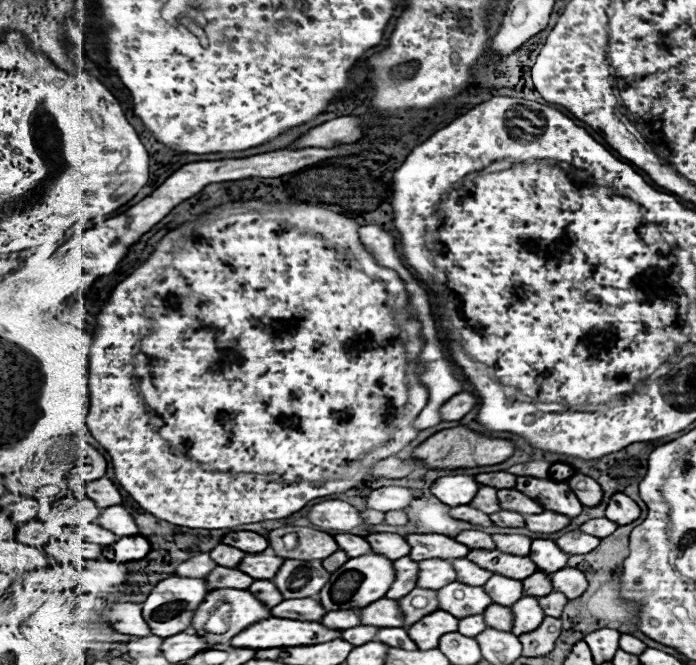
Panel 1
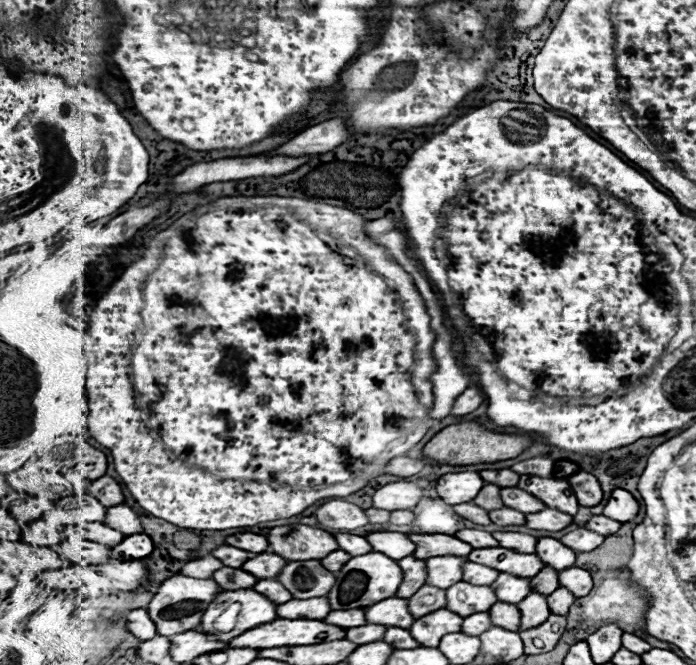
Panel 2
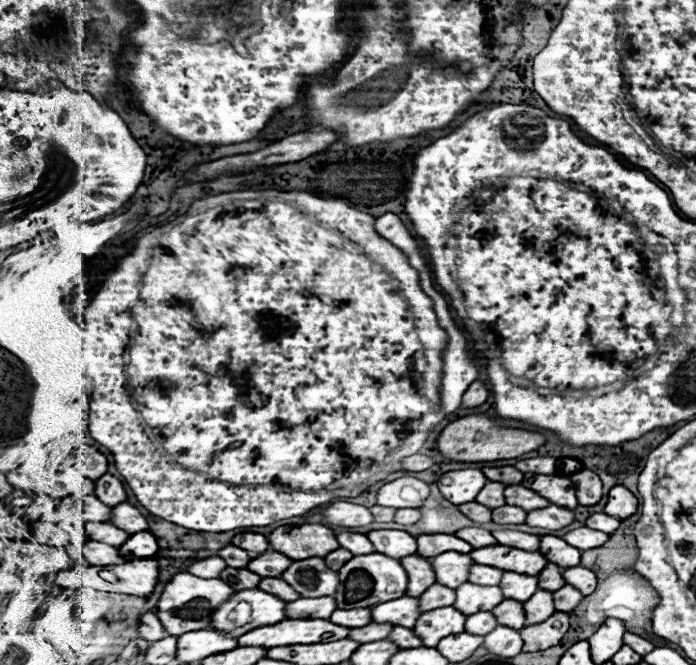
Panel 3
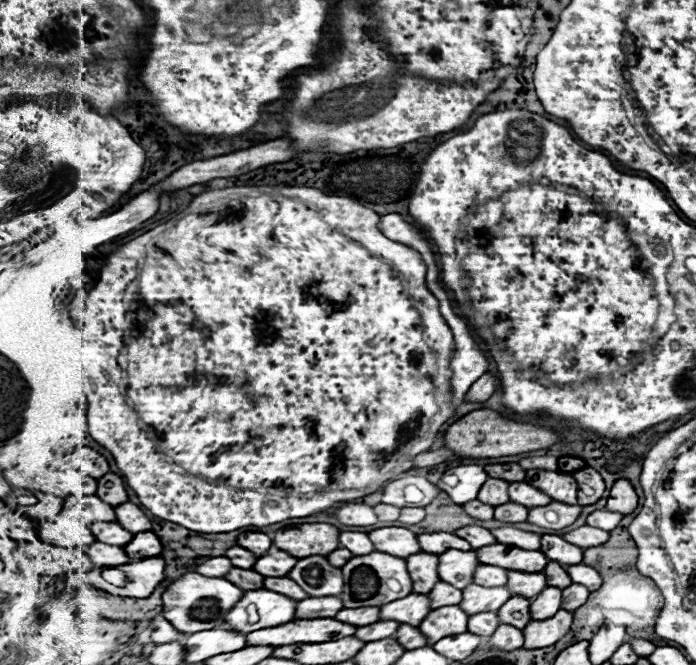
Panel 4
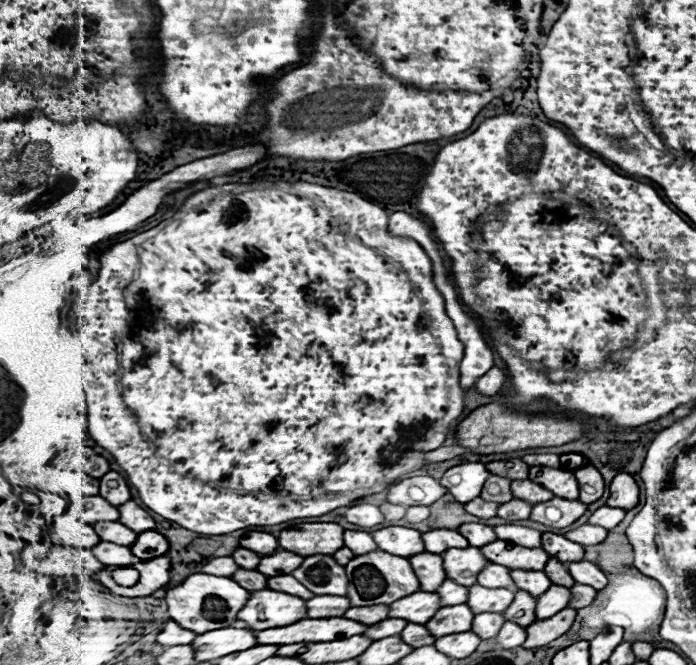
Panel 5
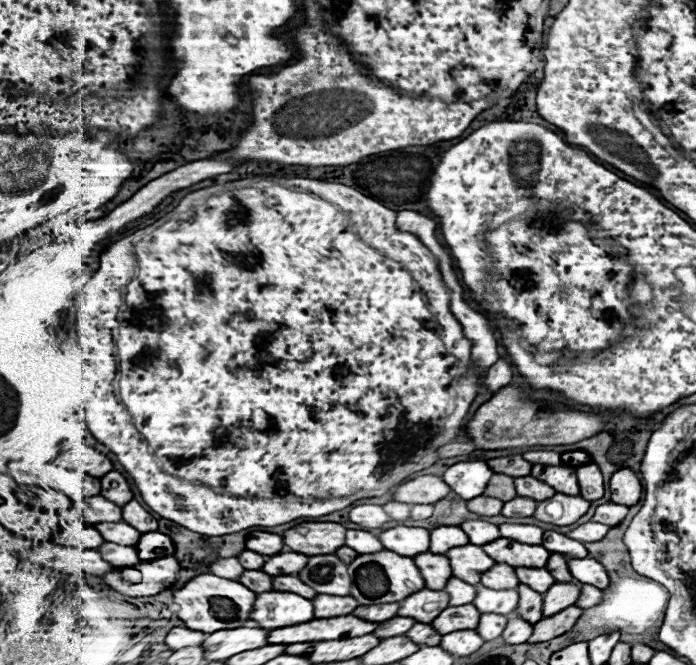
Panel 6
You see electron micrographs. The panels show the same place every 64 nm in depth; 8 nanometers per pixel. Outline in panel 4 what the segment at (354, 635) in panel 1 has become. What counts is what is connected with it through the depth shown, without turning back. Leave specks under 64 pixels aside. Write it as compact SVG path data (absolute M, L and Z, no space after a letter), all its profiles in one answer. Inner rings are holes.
M380 620L376 624L368 624L356 630L356 638L366 640L366 642L374 642L374 640L384 640L388 636L392 636L396 632L396 628L400 626L400 622L396 620Z

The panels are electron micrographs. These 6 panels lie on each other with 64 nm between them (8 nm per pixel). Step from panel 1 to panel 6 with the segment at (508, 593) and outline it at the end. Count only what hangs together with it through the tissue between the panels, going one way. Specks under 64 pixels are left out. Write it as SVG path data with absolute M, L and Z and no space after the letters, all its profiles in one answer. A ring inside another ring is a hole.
M516 568L516 576L520 584L528 584L536 592L546 592L552 584L556 584L554 576L546 568Z

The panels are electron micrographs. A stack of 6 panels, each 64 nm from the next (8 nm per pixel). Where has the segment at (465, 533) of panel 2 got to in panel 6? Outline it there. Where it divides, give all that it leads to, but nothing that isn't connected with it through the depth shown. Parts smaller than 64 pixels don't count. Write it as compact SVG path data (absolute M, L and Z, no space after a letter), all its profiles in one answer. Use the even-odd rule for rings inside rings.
M466 520L460 526L468 534L472 544L484 546L484 544L488 544L488 540L496 540L496 536L500 536L498 526L492 522L486 522L486 520Z

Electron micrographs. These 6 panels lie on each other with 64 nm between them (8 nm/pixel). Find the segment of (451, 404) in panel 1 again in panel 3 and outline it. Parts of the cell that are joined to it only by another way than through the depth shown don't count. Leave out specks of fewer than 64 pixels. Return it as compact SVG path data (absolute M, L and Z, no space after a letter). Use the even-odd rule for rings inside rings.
M476 380L472 382L472 386L466 390L464 398L462 398L462 408L474 408L474 406L480 406L488 400L490 396L490 388L484 380Z

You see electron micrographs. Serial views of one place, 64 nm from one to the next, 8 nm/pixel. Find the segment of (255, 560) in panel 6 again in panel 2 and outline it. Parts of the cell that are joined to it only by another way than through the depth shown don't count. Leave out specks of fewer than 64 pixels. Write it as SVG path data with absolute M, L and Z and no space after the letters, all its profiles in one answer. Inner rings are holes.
M228 544L216 548L212 554L214 554L218 560L222 560L224 566L230 566L230 568L240 568L250 556L254 556L254 554L250 554L250 552L244 552L244 550L240 550L240 548L232 548L232 546L228 546Z

